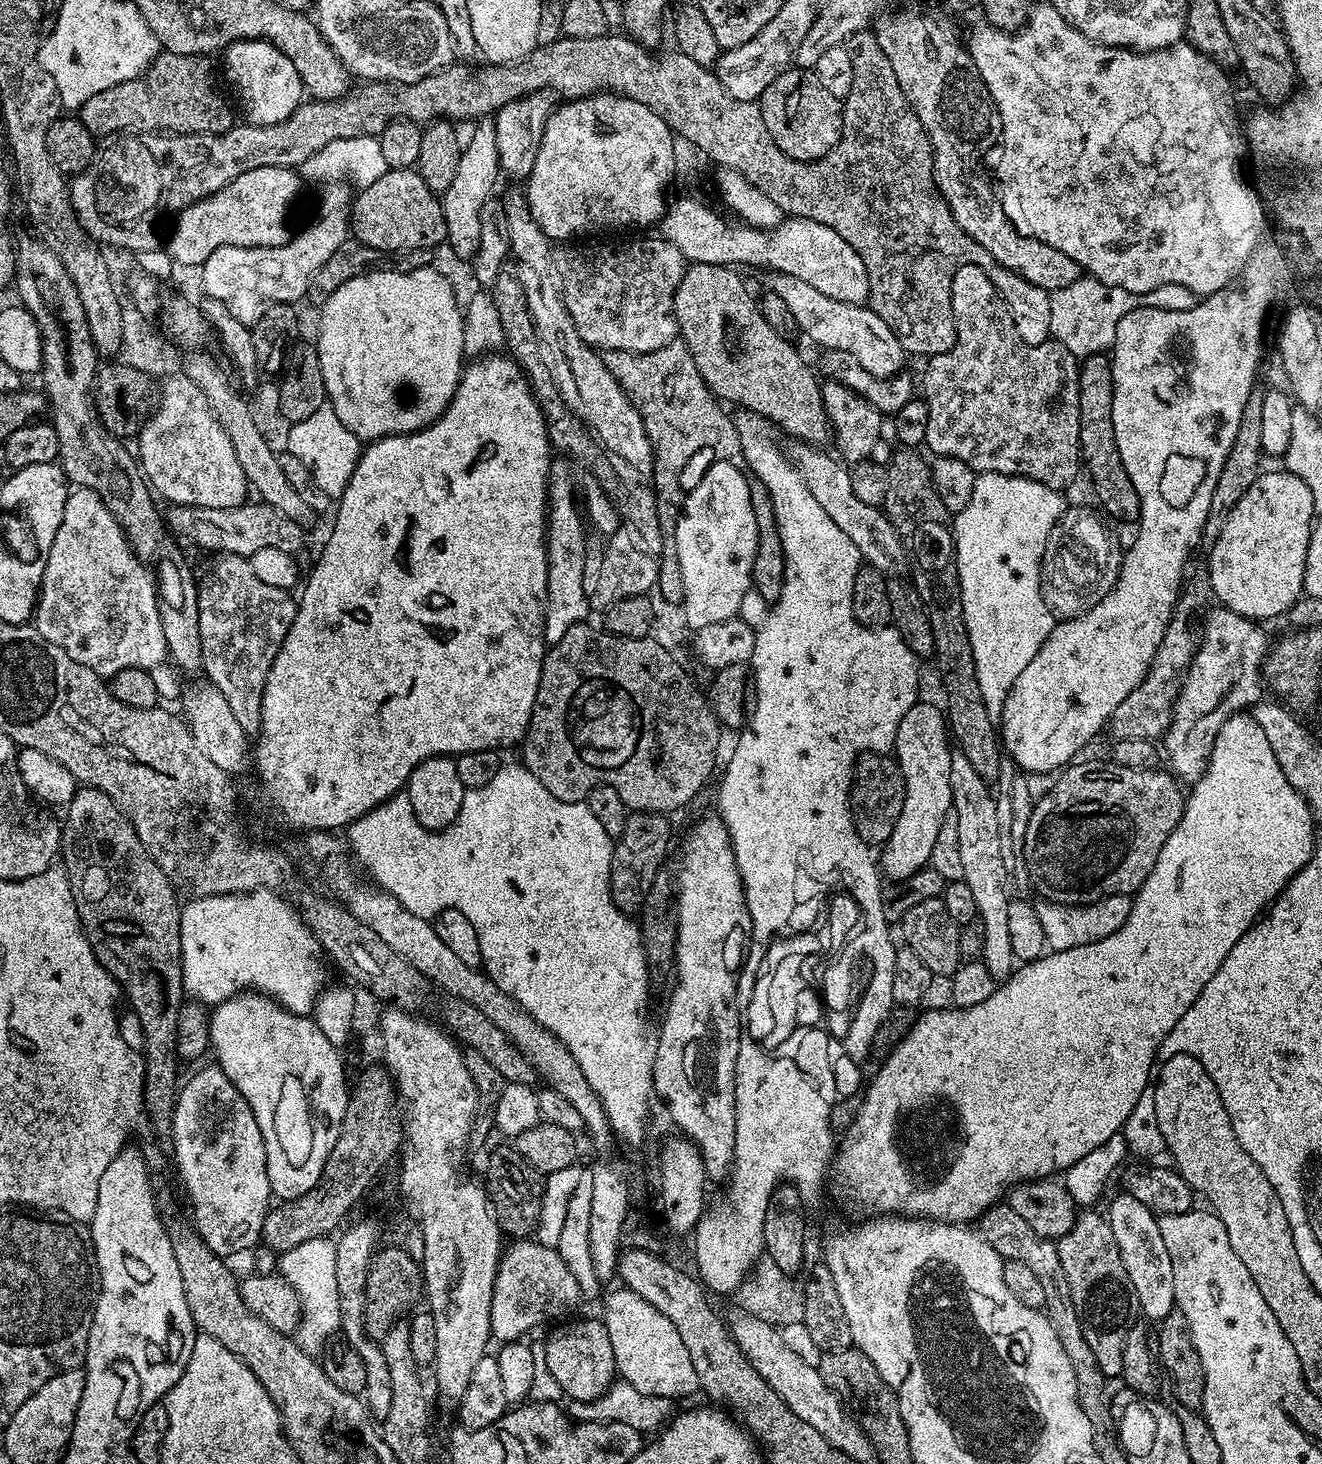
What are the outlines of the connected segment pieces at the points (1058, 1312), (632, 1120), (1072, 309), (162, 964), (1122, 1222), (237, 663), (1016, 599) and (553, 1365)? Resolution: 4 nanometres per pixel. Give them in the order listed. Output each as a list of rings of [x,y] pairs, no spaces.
[[[1007,1202],[989,1208],[978,1221],[978,1231],[985,1242],[994,1246],[996,1255],[1001,1256],[1004,1261],[1022,1262],[1025,1266],[1030,1266],[1030,1270],[1034,1270],[1035,1276],[1042,1281],[1042,1286],[1046,1290],[1044,1308],[1049,1320],[1074,1320],[1076,1311],[1072,1305],[1066,1274],[1062,1270],[1062,1258],[1058,1258],[1055,1240],[1048,1240],[1042,1234],[1038,1234],[1038,1230],[1032,1229]]]
[[[505,763],[498,770],[498,774],[494,774],[494,778],[486,782],[486,786],[465,791],[462,806],[448,828],[429,830],[422,827],[410,806],[410,798],[406,794],[397,794],[390,797],[385,804],[380,804],[362,818],[349,824],[346,829],[346,844],[351,855],[353,852],[357,862],[373,876],[371,879],[381,889],[396,898],[406,910],[410,910],[410,914],[435,918],[438,913],[447,908],[462,910],[462,914],[466,914],[466,918],[470,918],[470,923],[474,925],[474,934],[478,934],[483,971],[518,1007],[526,1010],[526,1014],[530,1014],[534,1022],[550,1030],[550,1034],[557,1036],[568,1047],[570,1054],[574,1054],[582,1074],[586,1074],[586,1082],[590,1082],[594,1094],[606,1110],[608,1125],[611,1126],[613,1133],[617,1137],[620,1135],[621,1141],[627,1142],[632,1137],[632,1132],[646,1132],[648,1103],[654,1100],[652,1063],[658,1035],[654,1024],[652,1028],[651,1022],[648,1021],[648,980],[650,981],[648,960],[644,956],[644,940],[640,937],[639,923],[620,912],[618,906],[614,906],[612,901],[610,870],[614,840],[606,834],[606,830],[602,830],[598,818],[590,814],[587,803],[562,802],[554,798],[554,794],[550,794],[550,790],[546,790],[546,786],[542,786],[542,782],[538,782],[538,778],[534,778],[534,774],[530,774],[523,763]]]
[[[1081,276],[1070,286],[1060,287],[1050,294],[1051,337],[1066,346],[1077,358],[1099,355],[1109,351],[1116,337],[1119,321],[1131,310],[1136,309],[1170,309],[1188,310],[1198,302],[1192,290],[1186,286],[1158,286],[1146,294],[1136,295],[1122,287],[1106,286],[1101,280]]]
[[[87,786],[77,787],[74,798],[66,805],[65,816],[62,816],[62,831],[60,834],[60,851],[59,859],[62,861],[64,873],[68,875],[70,882],[70,891],[73,892],[74,906],[76,913],[81,922],[81,930],[84,931],[85,937],[88,939],[90,946],[93,948],[93,954],[98,958],[98,962],[106,971],[116,980],[117,985],[128,995],[131,1011],[135,1012],[136,1017],[140,1020],[142,1026],[142,1034],[144,1035],[144,1046],[142,1055],[144,1058],[144,1116],[146,1124],[153,1128],[158,1135],[164,1138],[171,1137],[172,1119],[174,1118],[174,1110],[176,1109],[176,1097],[178,1095],[178,1080],[176,1084],[176,1064],[178,1065],[178,1057],[176,1054],[176,1027],[178,1026],[178,1010],[181,1004],[185,1003],[186,993],[184,990],[184,979],[182,978],[182,962],[180,961],[180,910],[181,901],[176,901],[177,889],[174,887],[167,874],[148,856],[148,852],[142,846],[142,842],[138,838],[138,834],[134,830],[134,826],[128,821],[123,810],[118,807],[102,790],[90,788]]]
[[[1124,1190],[1121,1196],[1109,1202],[1106,1215],[1110,1230],[1114,1230],[1114,1242],[1118,1242],[1118,1254],[1122,1254],[1122,1266],[1134,1286],[1143,1319],[1148,1322],[1165,1320],[1176,1308],[1174,1266],[1170,1254],[1166,1254],[1166,1242],[1162,1242],[1162,1230],[1156,1213],[1142,1206],[1138,1198]]]
[[[224,554],[217,560],[220,561],[209,570],[204,584],[202,580],[198,588],[198,634],[204,663],[202,672],[203,675],[208,675],[207,683],[213,684],[222,694],[222,698],[226,698],[231,713],[234,718],[238,718],[238,726],[242,726],[244,733],[252,738],[260,730],[260,707],[266,678],[294,622],[297,601],[289,589],[266,586],[266,582],[261,582],[254,575],[251,559]]]
[[[981,472],[974,482],[970,502],[954,516],[956,573],[960,579],[964,621],[972,643],[978,690],[982,690],[986,714],[990,714],[993,722],[999,721],[1002,706],[1006,706],[1006,694],[1010,694],[1010,686],[1014,686],[1018,674],[1026,670],[1034,654],[1042,650],[1042,642],[1050,638],[1050,630],[1054,630],[1058,622],[1040,589],[1040,567],[1044,561],[1046,538],[1050,538],[1050,530],[1066,511],[1066,503],[1060,496],[1063,495],[1057,489],[1042,486],[1042,482],[997,472]]]
[[[603,1319],[580,1320],[569,1328],[556,1328],[549,1334],[548,1340],[543,1341],[546,1350],[546,1366],[550,1366],[550,1374],[558,1378],[558,1386],[562,1386],[565,1397],[572,1400],[593,1400],[601,1396],[604,1391],[617,1379],[617,1363],[614,1348],[611,1346],[610,1334]]]

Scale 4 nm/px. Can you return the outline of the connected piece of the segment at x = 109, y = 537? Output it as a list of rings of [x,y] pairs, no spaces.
[[[76,488],[69,491],[66,510],[62,510],[62,522],[58,526],[58,534],[54,534],[54,542],[50,546],[50,554],[46,558],[46,570],[40,583],[40,591],[34,609],[34,627],[40,633],[41,638],[48,644],[53,644],[62,650],[66,650],[66,654],[70,654],[70,658],[74,658],[74,662],[78,662],[82,666],[94,670],[102,678],[110,678],[114,674],[118,674],[118,670],[122,670],[123,668],[156,670],[156,667],[163,660],[167,661],[169,659],[168,639],[164,633],[162,605],[158,599],[158,585],[155,575],[148,565],[143,564],[132,553],[132,546],[128,543],[128,537],[120,529],[120,523],[117,522],[116,515],[104,505],[100,495],[90,491],[89,488]]]

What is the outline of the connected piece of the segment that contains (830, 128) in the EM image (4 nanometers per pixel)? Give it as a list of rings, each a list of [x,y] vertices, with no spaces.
[[[799,66],[789,67],[787,72],[774,78],[770,86],[761,94],[758,101],[762,110],[762,118],[766,122],[766,130],[774,138],[778,150],[795,160],[821,160],[830,150],[834,150],[836,143],[840,141],[842,134],[842,122],[844,121],[844,106],[842,101],[834,98],[822,82],[818,82],[815,71]]]

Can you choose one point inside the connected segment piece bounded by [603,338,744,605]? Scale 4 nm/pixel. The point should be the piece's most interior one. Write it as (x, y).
(689, 431)

